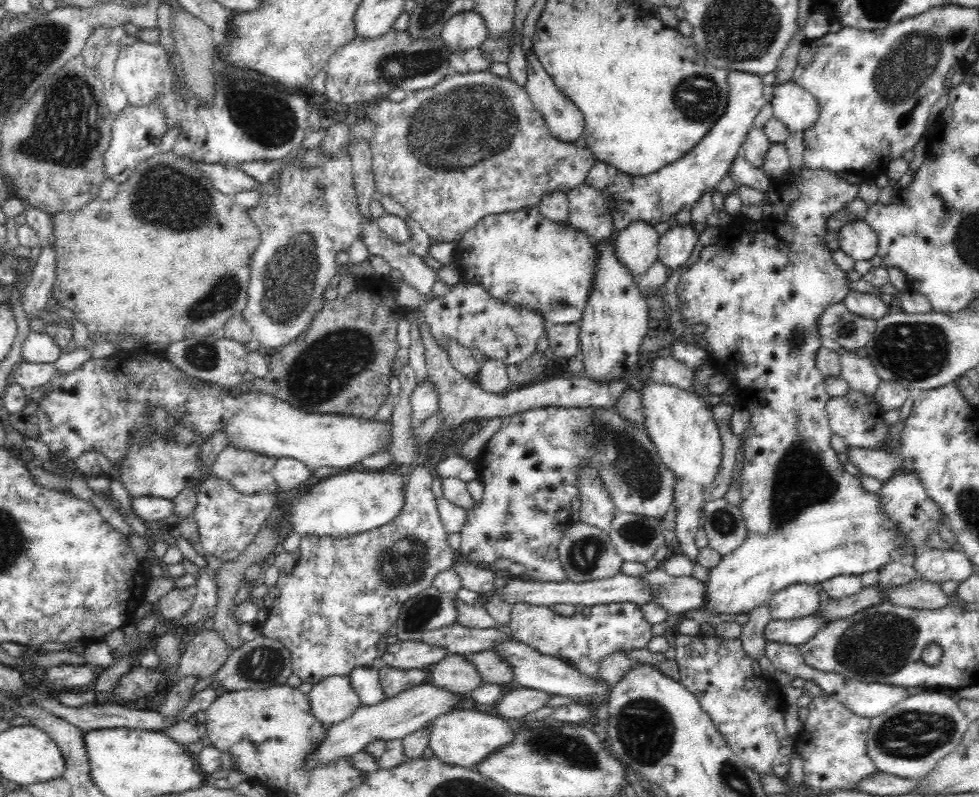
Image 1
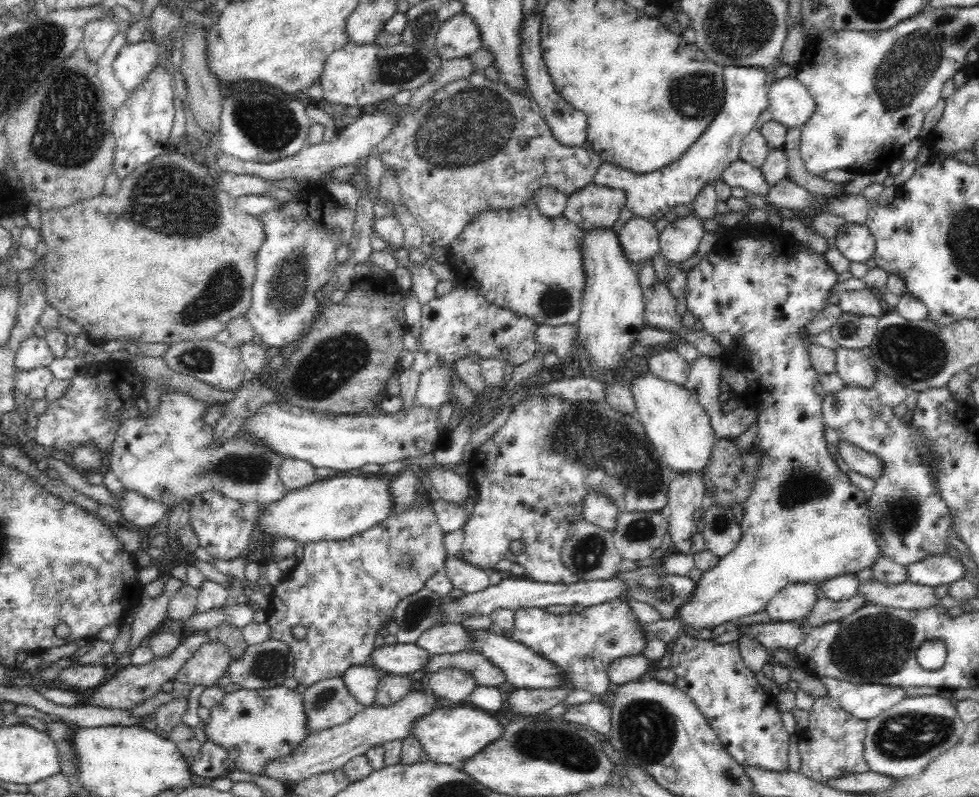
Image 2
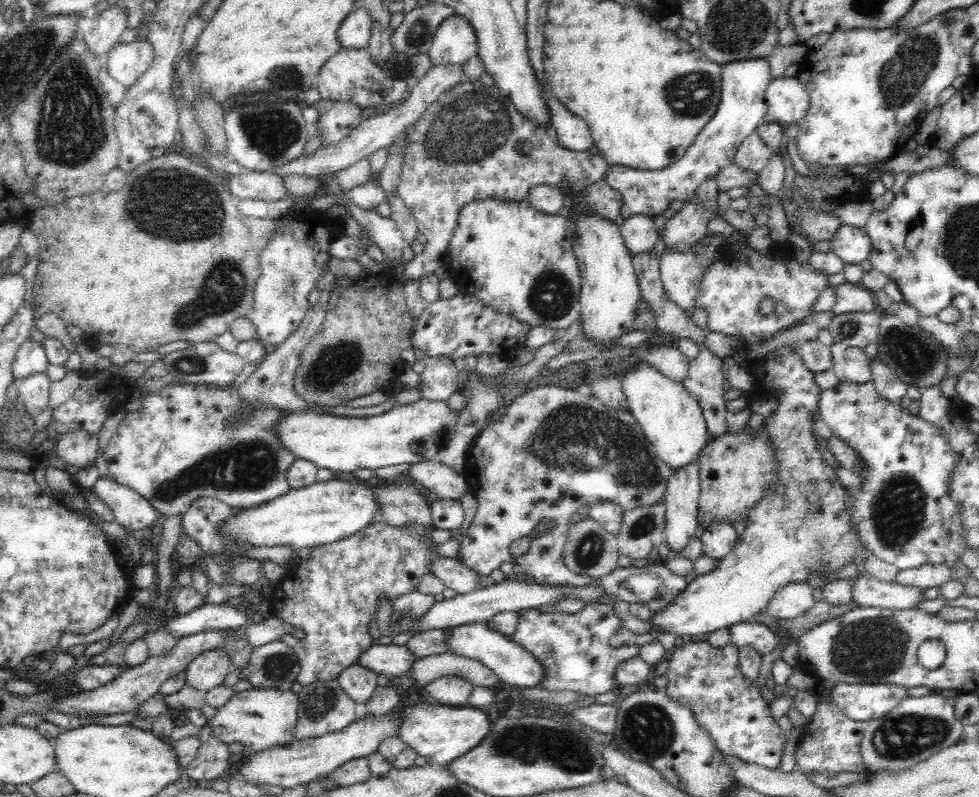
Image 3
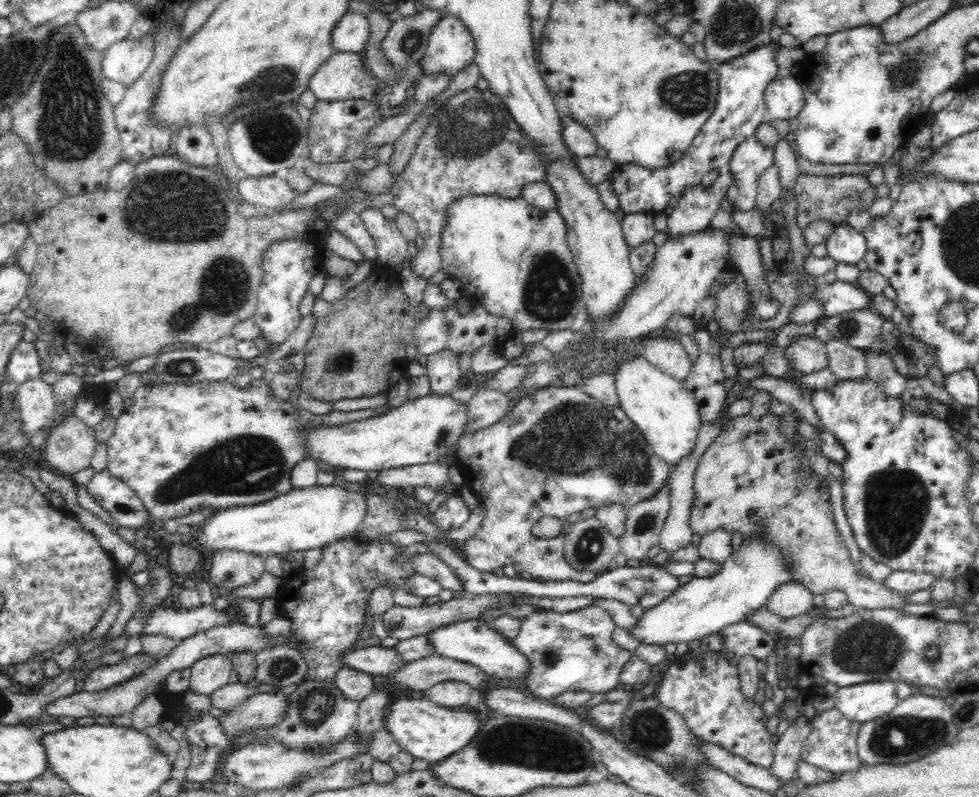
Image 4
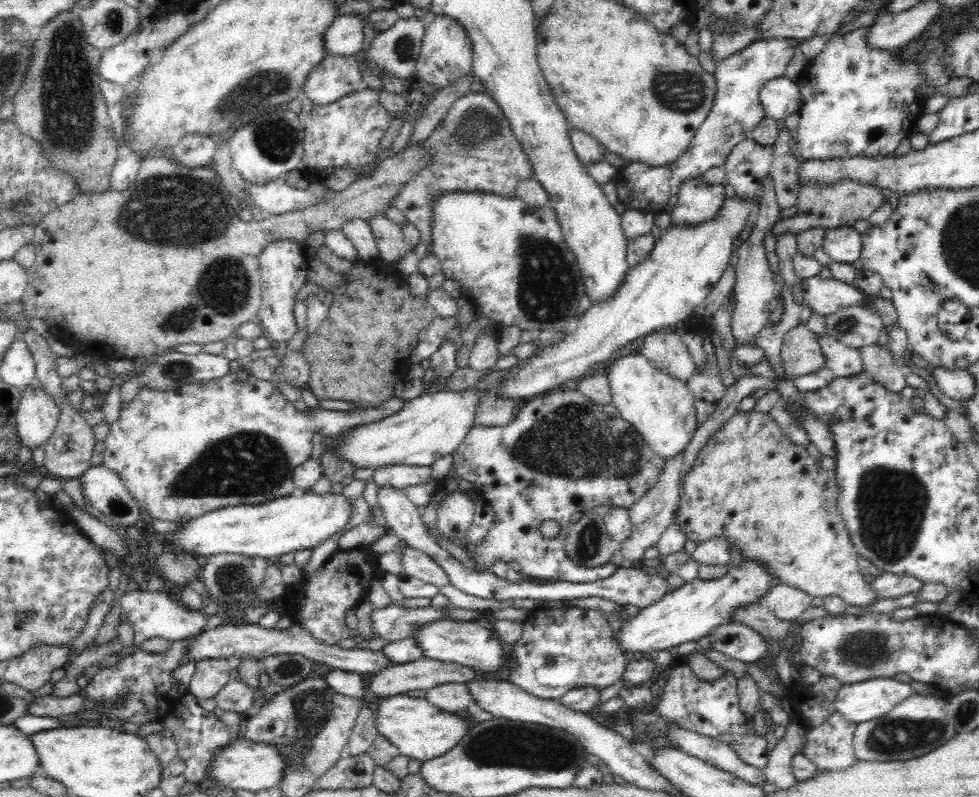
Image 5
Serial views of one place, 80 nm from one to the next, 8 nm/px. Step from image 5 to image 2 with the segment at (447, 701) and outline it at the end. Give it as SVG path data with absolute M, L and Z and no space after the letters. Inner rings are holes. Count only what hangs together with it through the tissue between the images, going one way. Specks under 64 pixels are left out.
M456 668L436 671L429 676L429 690L436 698L466 704L476 683L472 675Z

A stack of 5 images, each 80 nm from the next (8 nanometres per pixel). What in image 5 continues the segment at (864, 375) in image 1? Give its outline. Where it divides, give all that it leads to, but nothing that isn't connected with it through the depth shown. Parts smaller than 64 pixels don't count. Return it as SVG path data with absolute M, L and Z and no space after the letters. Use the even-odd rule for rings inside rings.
M827 333L822 336L818 335L817 340L822 349L825 367L835 377L850 377L863 371L863 363L858 349L845 346Z

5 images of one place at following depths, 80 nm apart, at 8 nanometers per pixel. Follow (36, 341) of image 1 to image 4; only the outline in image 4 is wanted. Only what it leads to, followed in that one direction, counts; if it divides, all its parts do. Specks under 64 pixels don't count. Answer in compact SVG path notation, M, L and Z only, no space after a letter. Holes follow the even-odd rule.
M22 340L12 351L5 369L7 380L19 385L40 377L41 363L34 343Z

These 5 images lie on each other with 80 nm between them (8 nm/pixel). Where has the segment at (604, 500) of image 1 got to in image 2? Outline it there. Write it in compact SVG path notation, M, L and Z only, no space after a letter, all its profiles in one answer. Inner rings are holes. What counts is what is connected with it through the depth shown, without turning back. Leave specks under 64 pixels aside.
M591 492L584 497L582 503L582 518L604 530L614 532L621 511L612 500L600 493Z

